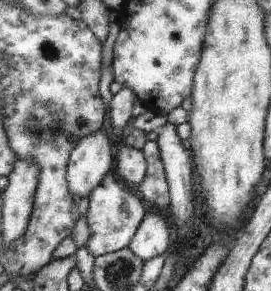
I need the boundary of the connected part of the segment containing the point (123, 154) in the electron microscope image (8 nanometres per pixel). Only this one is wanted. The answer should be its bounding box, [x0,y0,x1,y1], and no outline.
[117,144,149,189]

